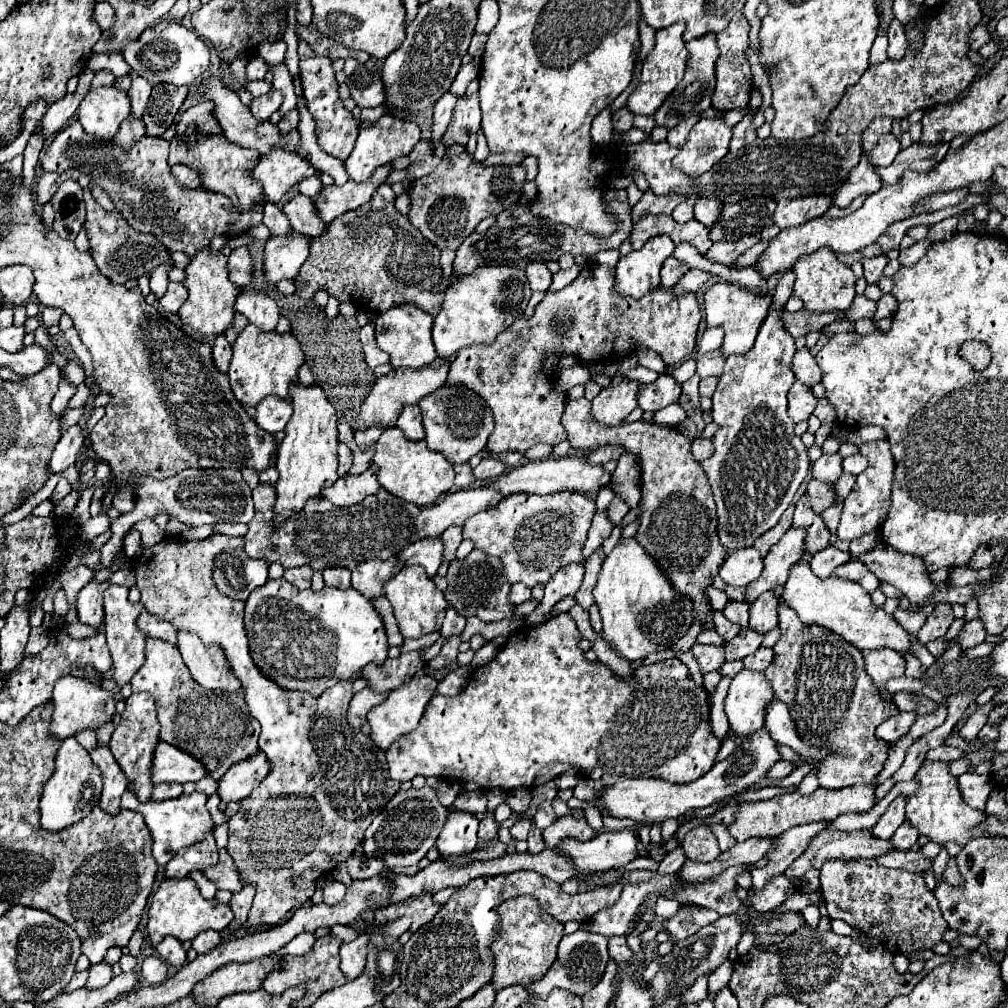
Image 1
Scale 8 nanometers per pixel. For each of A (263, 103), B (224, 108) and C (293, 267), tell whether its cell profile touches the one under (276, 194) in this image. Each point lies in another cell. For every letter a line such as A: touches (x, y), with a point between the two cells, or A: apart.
A: apart
B: touches (287, 151)
C: apart

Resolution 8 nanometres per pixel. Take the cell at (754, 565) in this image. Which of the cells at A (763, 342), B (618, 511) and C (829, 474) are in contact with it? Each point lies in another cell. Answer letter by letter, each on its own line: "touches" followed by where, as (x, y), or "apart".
A: touches (738, 549)
B: apart
C: apart

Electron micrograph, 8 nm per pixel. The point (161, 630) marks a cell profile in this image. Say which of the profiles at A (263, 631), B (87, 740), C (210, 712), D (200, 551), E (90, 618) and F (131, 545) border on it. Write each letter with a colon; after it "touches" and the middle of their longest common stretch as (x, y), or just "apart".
A: apart
B: apart
C: touches (161, 639)
D: touches (160, 618)
E: apart
F: apart

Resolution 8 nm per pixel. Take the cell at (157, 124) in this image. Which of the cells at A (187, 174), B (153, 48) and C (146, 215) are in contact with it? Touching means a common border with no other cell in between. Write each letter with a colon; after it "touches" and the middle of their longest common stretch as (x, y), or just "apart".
A: apart
B: touches (171, 84)
C: touches (153, 135)

